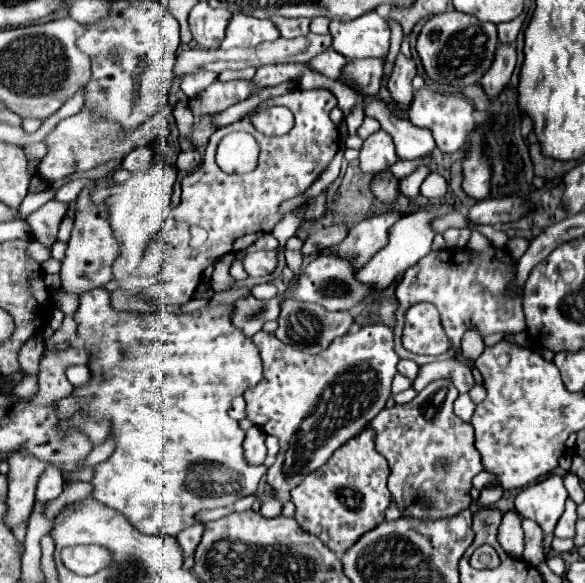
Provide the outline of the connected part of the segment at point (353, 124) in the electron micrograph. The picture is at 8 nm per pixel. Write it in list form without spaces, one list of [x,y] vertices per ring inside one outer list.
[[[360,104],[360,106],[356,106],[352,112],[350,112],[350,116],[346,118],[346,126],[348,126],[348,136],[354,136],[356,134],[356,130],[358,130],[358,126],[362,124],[362,118],[364,118],[364,110],[362,110],[362,106],[364,104]]]

